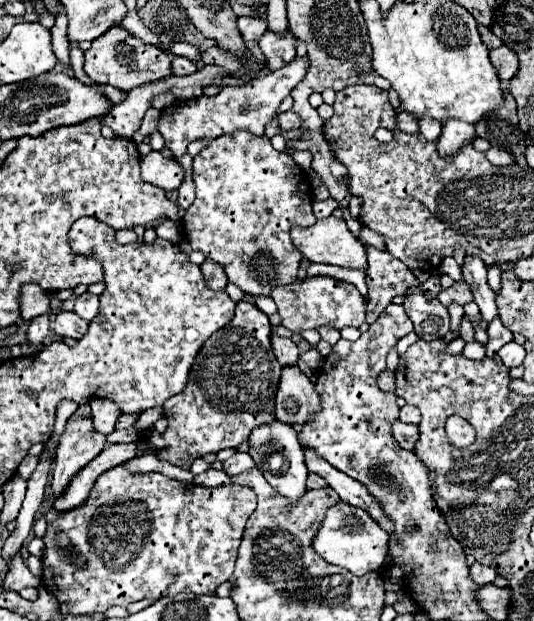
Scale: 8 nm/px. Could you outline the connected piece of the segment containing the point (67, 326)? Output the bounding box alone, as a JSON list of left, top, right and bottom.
[53,311,89,339]

